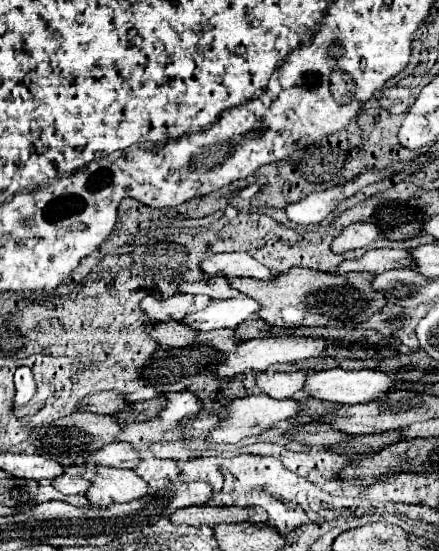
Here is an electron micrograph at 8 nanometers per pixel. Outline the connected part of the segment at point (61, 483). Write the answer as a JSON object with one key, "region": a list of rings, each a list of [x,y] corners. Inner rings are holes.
{"region":[[[77,466],[65,468],[63,476],[55,478],[51,484],[53,484],[59,492],[63,492],[63,494],[85,494],[87,488],[91,486],[91,482],[87,482],[85,478],[81,478],[81,472],[79,472]]]}

